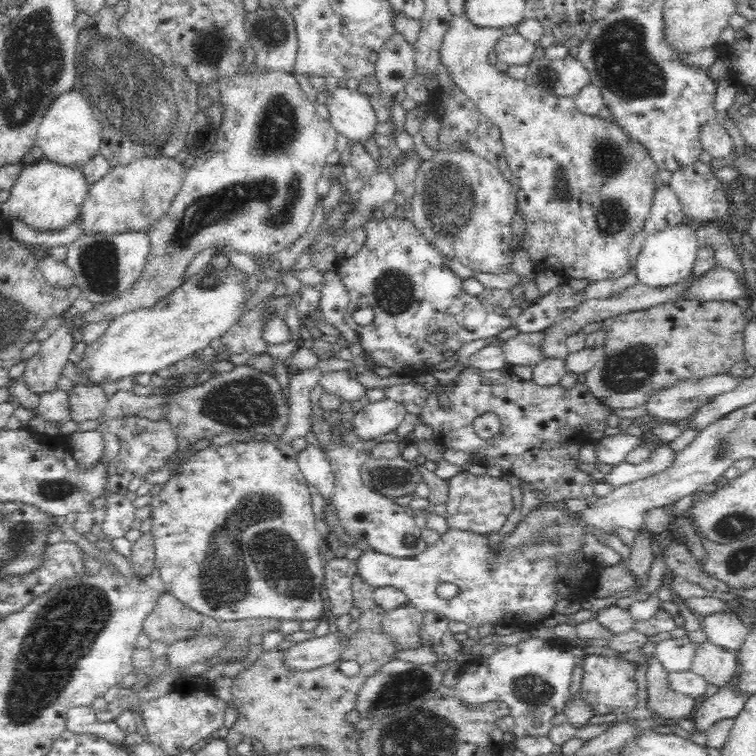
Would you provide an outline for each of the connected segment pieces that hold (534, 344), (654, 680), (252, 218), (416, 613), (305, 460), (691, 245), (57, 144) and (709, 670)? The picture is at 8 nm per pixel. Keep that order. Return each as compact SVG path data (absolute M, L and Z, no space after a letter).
M544 331L537 333L519 333L500 344L504 353L504 362L511 368L516 364L533 367L542 360L540 355L540 340Z
M656 658L647 662L647 706L660 718L680 720L691 718L694 698L670 689L667 684L667 671Z
M274 71L266 73L265 75L250 75L246 77L244 74L234 74L230 77L222 77L221 101L225 106L224 119L222 119L222 126L218 130L218 136L214 141L214 148L202 156L197 157L192 167L186 171L184 181L179 194L172 200L170 209L166 214L163 214L150 228L149 241L151 242L151 252L148 254L146 264L144 264L144 272L140 276L139 281L134 286L127 290L126 293L120 295L117 299L105 302L102 304L95 304L92 310L83 316L77 315L74 319L74 329L82 329L90 322L96 320L108 321L114 320L116 316L130 312L130 310L138 310L138 308L148 308L154 306L157 300L162 296L170 294L170 290L174 290L176 286L180 286L184 281L185 271L190 262L196 255L206 248L216 248L218 250L240 252L240 254L249 254L254 258L271 258L276 253L285 250L290 244L294 244L303 234L307 232L308 225L312 222L313 210L316 208L316 203L320 198L317 194L317 181L322 177L322 170L327 164L327 156L333 149L334 133L328 120L321 119L315 111L315 104L306 98L304 91L300 88L298 81L293 73L286 73L282 71Z
M412 603L384 614L382 632L391 639L395 653L425 646L422 640L423 614Z
M307 442L302 452L296 452L296 462L304 478L315 486L324 500L328 498L334 490L334 473L320 445Z
M680 224L647 236L640 249L634 266L637 282L648 287L662 288L691 276L699 244L694 231L688 225Z
M75 88L59 95L46 111L37 132L36 150L53 164L82 168L90 158L99 153L102 128L94 117L88 101Z
M707 640L697 645L691 672L702 676L710 685L725 686L735 674L736 655L734 651L716 646Z

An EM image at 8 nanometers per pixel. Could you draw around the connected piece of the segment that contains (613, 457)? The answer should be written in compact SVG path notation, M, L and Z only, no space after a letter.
M622 433L620 435L607 435L604 438L590 441L593 442L594 450L596 450L596 460L601 464L620 464L625 461L625 456L636 446L636 444L656 445L652 440L645 438L643 435L635 436L630 433Z

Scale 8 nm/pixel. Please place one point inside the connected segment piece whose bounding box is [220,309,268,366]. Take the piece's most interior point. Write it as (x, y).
(242, 340)

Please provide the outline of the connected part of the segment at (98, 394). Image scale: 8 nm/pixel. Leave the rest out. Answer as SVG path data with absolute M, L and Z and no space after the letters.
M79 385L68 390L70 416L74 422L96 420L107 408L109 398L100 385Z

